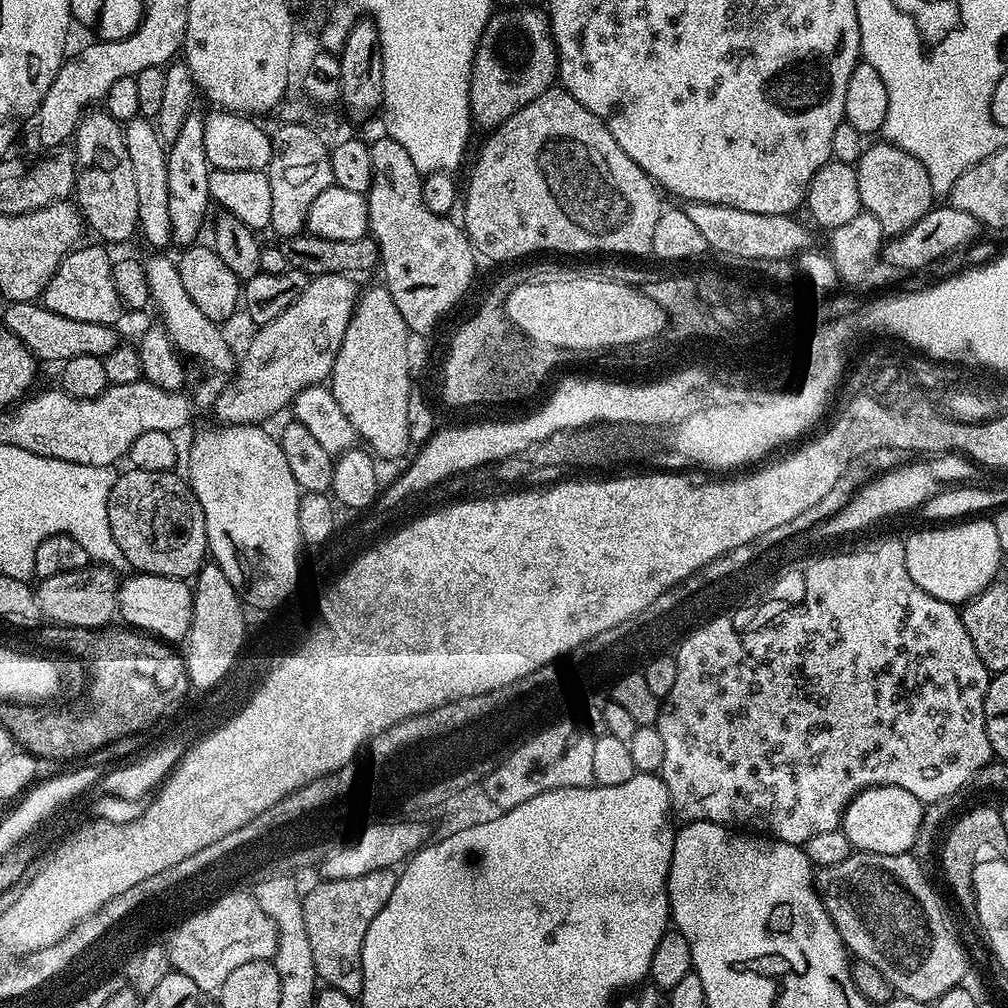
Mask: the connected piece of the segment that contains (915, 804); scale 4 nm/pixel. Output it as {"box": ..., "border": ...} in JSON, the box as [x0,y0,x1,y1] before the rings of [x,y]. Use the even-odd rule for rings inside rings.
{"box":[842,786,925,854],"border":[[[874,786],[862,790],[846,806],[842,830],[853,849],[874,854],[908,854],[918,838],[918,830],[925,827],[925,805],[910,790],[898,786]]]}

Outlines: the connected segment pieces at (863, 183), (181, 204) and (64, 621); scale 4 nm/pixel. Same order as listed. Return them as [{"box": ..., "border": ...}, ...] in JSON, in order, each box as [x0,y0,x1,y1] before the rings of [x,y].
[{"box":[855,141,934,237],"border":[[[888,141],[867,145],[855,165],[860,205],[876,218],[885,237],[901,236],[934,206],[932,183],[926,168],[916,158]]]},{"box":[166,110,213,246],"border":[[[200,110],[186,114],[186,122],[178,132],[178,138],[174,138],[167,149],[166,180],[170,186],[170,226],[172,244],[176,246],[191,246],[201,239],[200,227],[204,224],[204,215],[207,214],[212,199],[210,174],[213,167],[206,158],[204,117],[205,113]]]},{"box":[35,566,118,629],"border":[[[89,566],[66,574],[43,577],[35,585],[36,601],[41,613],[53,625],[103,629],[113,623],[118,612],[118,576],[107,566]]]}]

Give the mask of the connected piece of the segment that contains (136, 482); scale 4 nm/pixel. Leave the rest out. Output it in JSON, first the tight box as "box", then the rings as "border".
{"box":[108,467,209,581],"border":[[[129,467],[127,471],[124,473],[121,471],[117,475],[108,499],[110,534],[114,534],[114,542],[118,542],[118,550],[122,550],[122,554],[136,572],[149,572],[155,576],[182,581],[195,577],[206,563],[209,548],[206,518],[203,517],[202,506],[192,492],[189,481],[183,475],[176,476],[175,471],[155,472],[138,470],[134,467]]]}

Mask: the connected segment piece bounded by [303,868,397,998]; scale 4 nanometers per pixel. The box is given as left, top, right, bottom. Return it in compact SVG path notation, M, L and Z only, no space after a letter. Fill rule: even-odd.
M386 868L361 877L325 879L317 888L303 893L306 935L310 937L317 977L327 987L342 990L342 994L353 998L359 997L362 990L362 942L370 922L378 918L378 910L390 902L396 878L397 873Z

